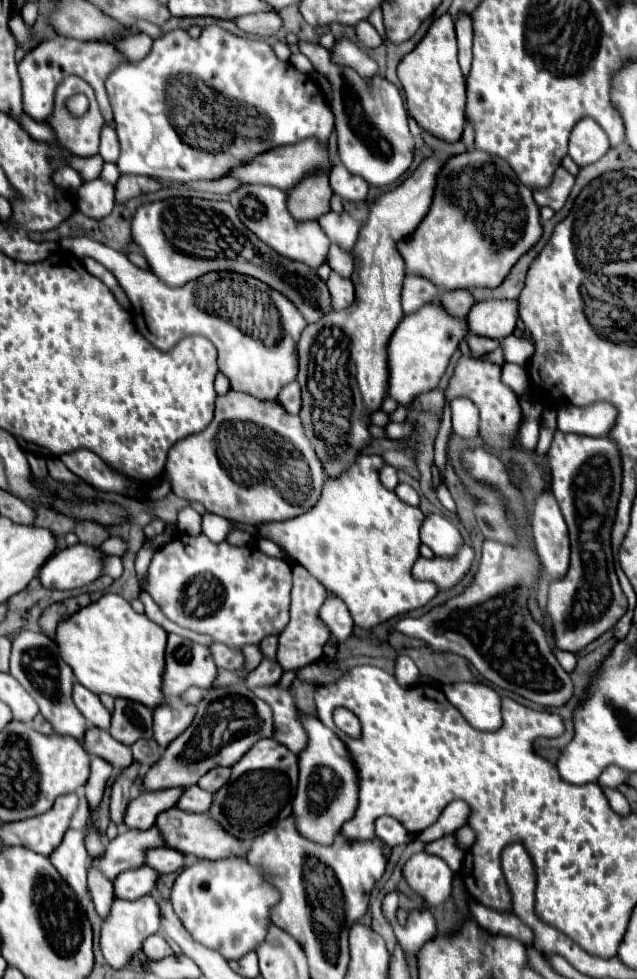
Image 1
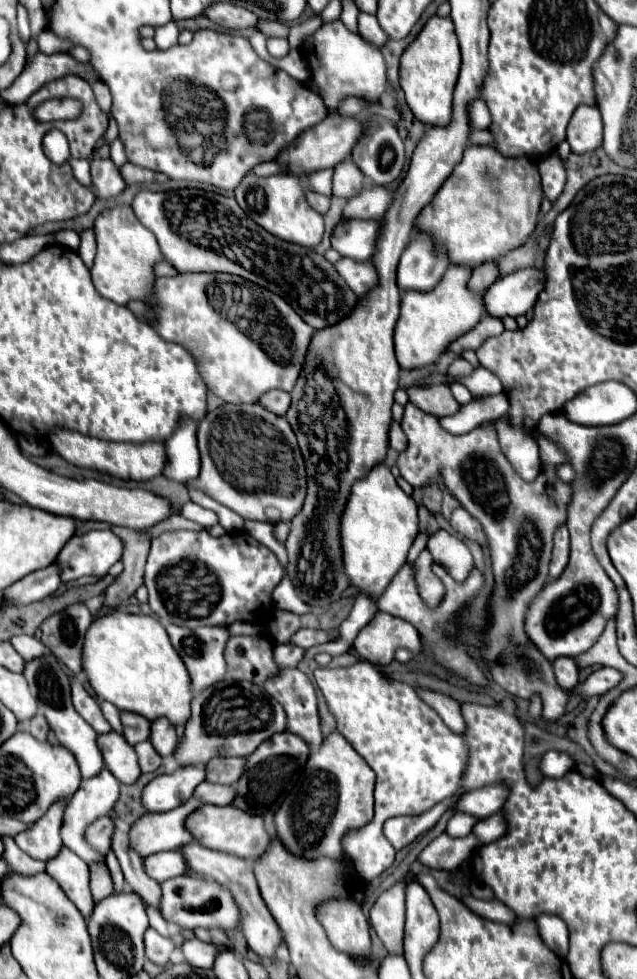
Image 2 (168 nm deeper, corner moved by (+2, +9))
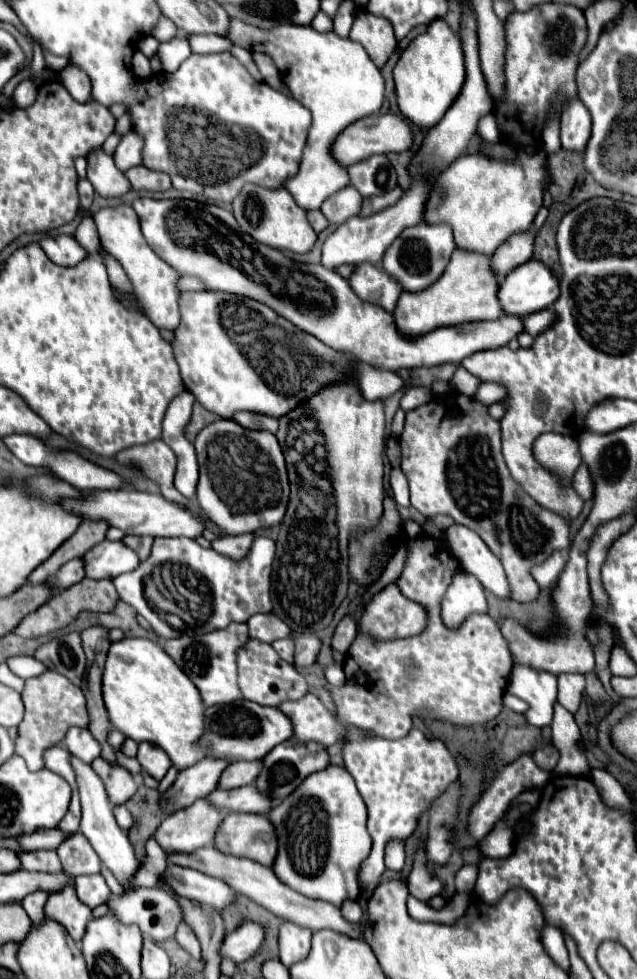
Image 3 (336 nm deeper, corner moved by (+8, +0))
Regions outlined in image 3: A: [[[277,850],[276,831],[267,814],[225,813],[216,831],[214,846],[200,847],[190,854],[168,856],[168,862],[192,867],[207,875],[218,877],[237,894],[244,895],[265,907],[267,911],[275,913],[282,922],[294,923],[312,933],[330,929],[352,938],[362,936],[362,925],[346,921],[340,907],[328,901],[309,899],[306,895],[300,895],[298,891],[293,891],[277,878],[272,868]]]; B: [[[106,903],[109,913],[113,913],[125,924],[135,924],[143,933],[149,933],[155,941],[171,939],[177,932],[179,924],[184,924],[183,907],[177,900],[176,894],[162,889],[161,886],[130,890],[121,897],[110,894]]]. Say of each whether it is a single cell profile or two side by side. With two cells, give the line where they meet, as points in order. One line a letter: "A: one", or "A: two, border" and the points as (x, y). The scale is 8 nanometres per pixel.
A: two, border (213, 847), (225, 854), (250, 858), (271, 867)
B: one

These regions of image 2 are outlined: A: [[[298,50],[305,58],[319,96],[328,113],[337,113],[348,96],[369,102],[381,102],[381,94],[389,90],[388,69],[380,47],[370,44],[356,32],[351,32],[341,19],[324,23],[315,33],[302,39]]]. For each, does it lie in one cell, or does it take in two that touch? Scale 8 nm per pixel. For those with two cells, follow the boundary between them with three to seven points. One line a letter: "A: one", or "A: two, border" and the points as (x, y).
A: one

